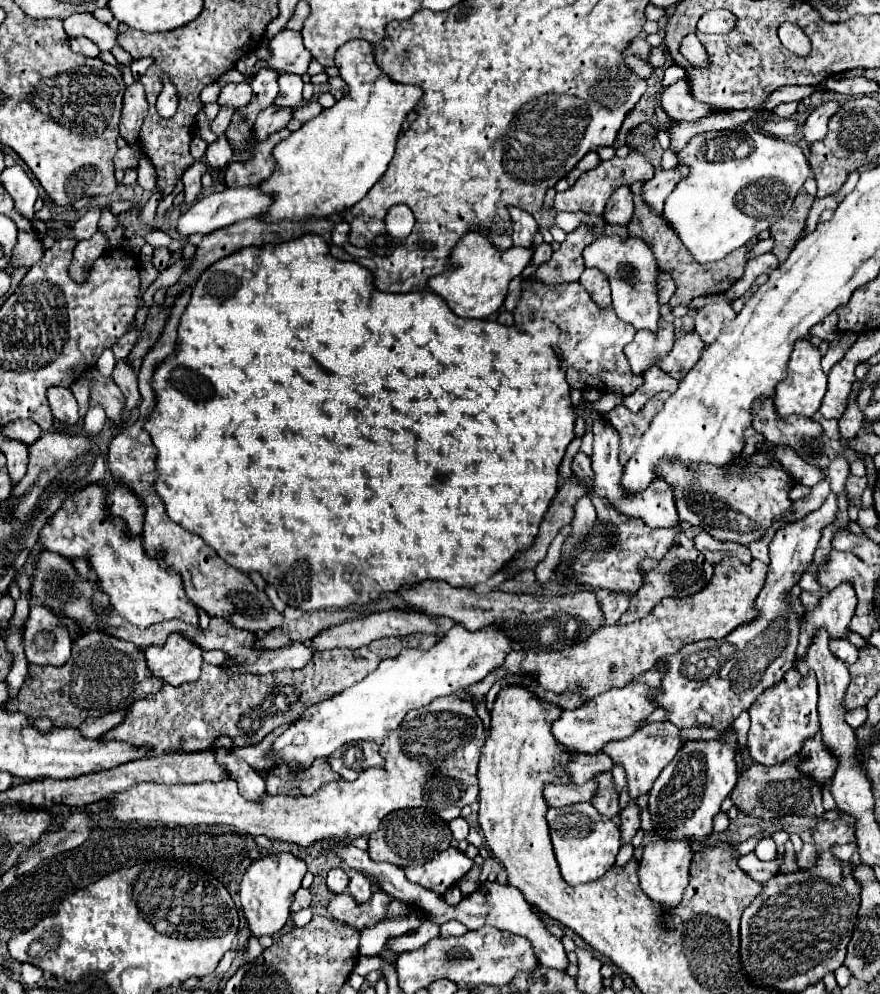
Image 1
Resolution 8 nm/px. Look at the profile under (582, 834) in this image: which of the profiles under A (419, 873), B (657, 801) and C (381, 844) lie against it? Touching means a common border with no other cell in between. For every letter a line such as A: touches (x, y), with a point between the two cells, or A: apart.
A: apart
B: apart
C: apart

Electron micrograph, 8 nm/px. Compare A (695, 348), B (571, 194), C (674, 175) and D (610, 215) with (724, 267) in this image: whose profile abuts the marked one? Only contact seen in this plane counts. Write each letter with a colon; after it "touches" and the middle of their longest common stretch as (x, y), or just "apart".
A: apart
B: touches (636, 182)
C: touches (646, 203)
D: touches (633, 204)

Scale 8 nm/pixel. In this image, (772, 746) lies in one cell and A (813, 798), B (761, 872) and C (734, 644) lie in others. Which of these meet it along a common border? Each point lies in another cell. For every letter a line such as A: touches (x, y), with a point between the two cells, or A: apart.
A: touches (769, 765)
B: apart
C: touches (769, 686)

